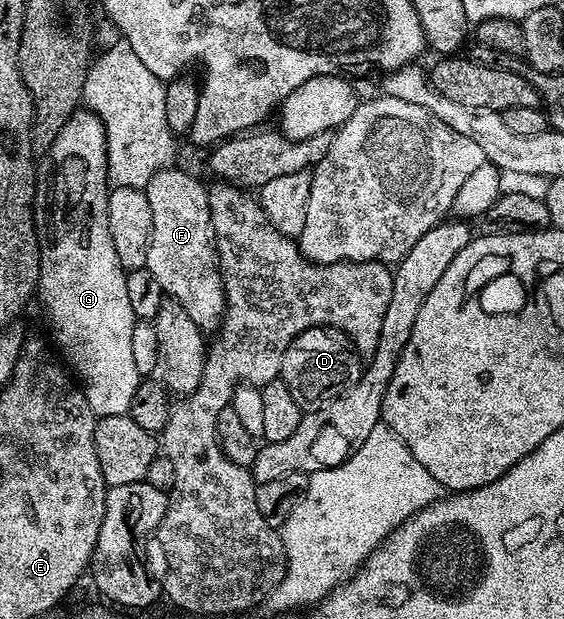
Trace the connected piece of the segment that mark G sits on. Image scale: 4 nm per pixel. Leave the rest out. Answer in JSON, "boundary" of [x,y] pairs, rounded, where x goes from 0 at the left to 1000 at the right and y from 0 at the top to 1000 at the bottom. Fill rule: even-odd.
{"boundary":[[[94,288],[98,304],[98,328],[90,333],[90,386],[69,393],[69,478],[76,481],[74,499],[94,517],[94,532],[101,535],[103,554],[115,561],[122,582],[133,588],[137,601],[133,611],[154,641],[154,651],[170,677],[186,672],[207,672],[223,669],[236,653],[236,640],[243,633],[250,609],[236,585],[236,530],[243,519],[236,496],[229,485],[223,449],[227,438],[220,436],[215,420],[207,420],[207,401],[200,401],[200,381],[193,381],[193,296],[190,288]]]}

